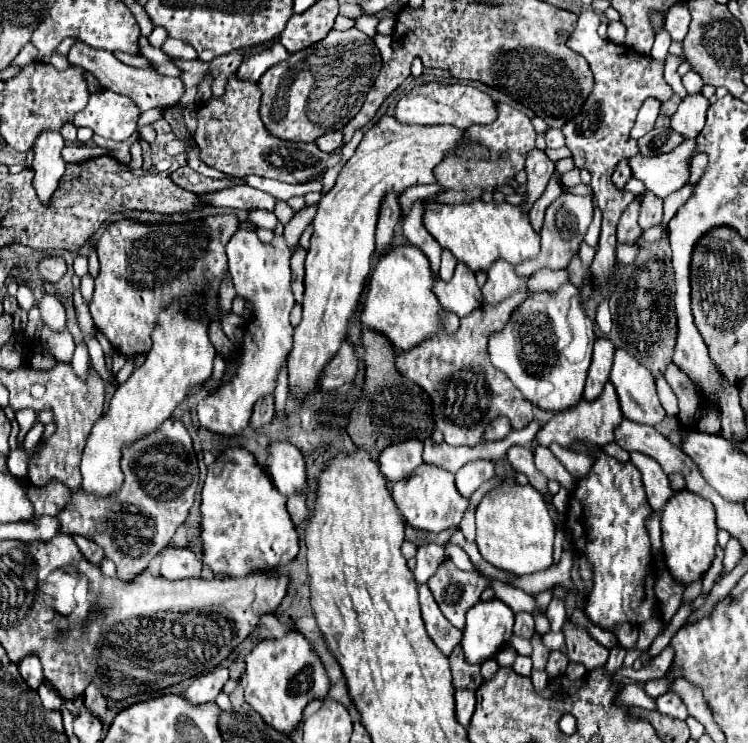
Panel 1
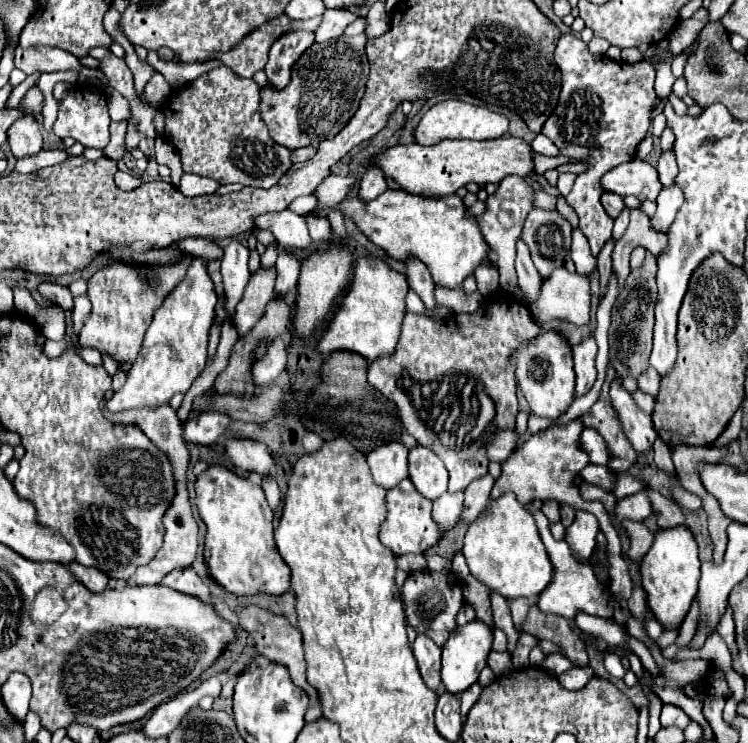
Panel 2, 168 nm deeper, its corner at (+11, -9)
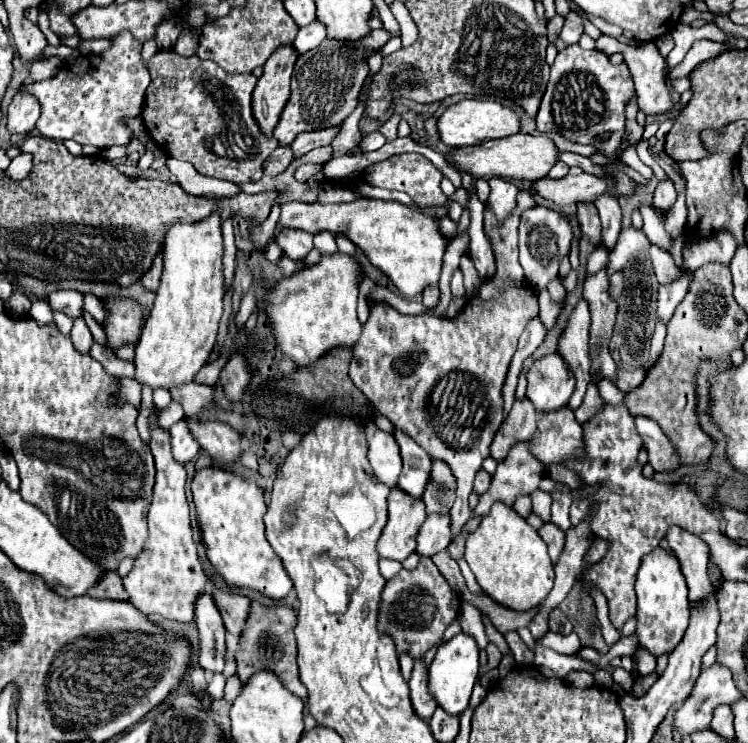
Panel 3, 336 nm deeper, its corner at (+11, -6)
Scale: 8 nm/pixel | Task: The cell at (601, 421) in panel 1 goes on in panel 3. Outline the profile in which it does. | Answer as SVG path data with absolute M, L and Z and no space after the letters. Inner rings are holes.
M518 443L508 457L498 463L496 473L492 475L492 485L480 495L474 513L486 515L494 501L514 505L516 497L536 491L542 477L546 477L546 467L532 455L530 443Z

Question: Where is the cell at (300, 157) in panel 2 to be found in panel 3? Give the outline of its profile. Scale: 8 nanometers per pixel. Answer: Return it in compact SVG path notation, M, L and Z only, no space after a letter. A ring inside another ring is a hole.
M278 147L270 155L270 159L264 163L264 175L278 175L278 173L282 173L292 161L294 161L292 149L290 147Z

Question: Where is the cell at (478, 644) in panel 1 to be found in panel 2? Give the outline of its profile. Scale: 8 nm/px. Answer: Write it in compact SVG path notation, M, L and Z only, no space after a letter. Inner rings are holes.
M468 622L466 626L460 626L456 628L448 642L442 646L442 670L440 670L440 676L442 676L442 684L446 688L446 692L450 694L460 694L464 690L468 690L476 680L478 680L478 674L480 670L486 666L486 658L492 650L492 628L486 626L484 622Z

